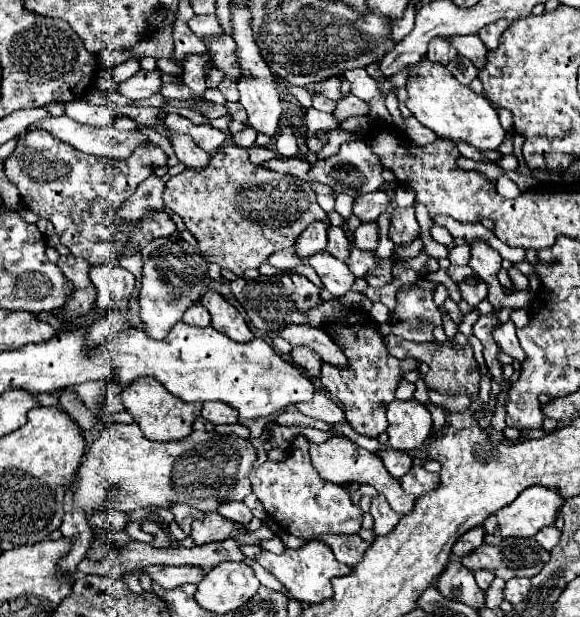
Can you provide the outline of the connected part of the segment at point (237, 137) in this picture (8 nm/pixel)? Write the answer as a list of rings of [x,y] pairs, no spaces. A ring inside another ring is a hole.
[[[244,124],[244,130],[242,132],[236,132],[232,136],[232,144],[236,146],[244,146],[244,148],[252,148],[254,142],[256,142],[256,130],[252,128],[252,124]]]

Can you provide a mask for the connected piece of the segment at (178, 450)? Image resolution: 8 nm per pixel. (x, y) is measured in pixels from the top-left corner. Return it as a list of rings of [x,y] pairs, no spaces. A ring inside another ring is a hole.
[[[112,422],[100,438],[90,446],[88,458],[78,468],[78,482],[76,482],[76,494],[74,504],[76,508],[82,508],[86,514],[92,514],[94,510],[104,508],[116,508],[122,512],[132,512],[136,508],[170,508],[176,502],[188,504],[192,508],[198,508],[202,512],[214,512],[220,504],[230,500],[244,500],[244,496],[250,494],[250,480],[248,474],[252,470],[252,464],[256,460],[256,448],[250,444],[250,440],[242,440],[236,436],[220,436],[216,432],[192,432],[180,442],[152,442],[148,440],[138,424],[118,424]],[[118,486],[128,492],[126,498],[114,500],[108,496],[108,492]]]

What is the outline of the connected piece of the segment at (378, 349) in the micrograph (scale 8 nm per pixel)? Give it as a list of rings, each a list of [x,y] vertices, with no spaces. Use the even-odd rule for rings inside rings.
[[[350,312],[346,318],[336,320],[336,324],[328,324],[326,330],[332,340],[344,350],[350,364],[348,368],[338,368],[332,364],[322,364],[320,380],[324,388],[344,406],[344,414],[348,424],[364,436],[378,438],[378,434],[386,432],[386,406],[394,400],[396,388],[406,372],[418,368],[418,360],[398,360],[388,354],[384,338],[376,328],[376,320],[364,312]]]

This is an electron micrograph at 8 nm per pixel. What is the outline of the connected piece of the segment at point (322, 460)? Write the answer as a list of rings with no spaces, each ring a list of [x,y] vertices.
[[[332,436],[328,438],[324,444],[310,444],[310,456],[312,456],[312,466],[318,470],[318,474],[334,484],[350,484],[350,482],[358,482],[358,484],[368,484],[372,486],[378,494],[384,494],[390,508],[394,508],[394,512],[398,512],[400,516],[408,514],[414,508],[416,498],[408,496],[402,492],[400,482],[394,480],[392,476],[388,476],[382,460],[378,458],[378,454],[372,454],[360,446],[356,446],[354,442],[350,442],[348,438],[338,438]]]

